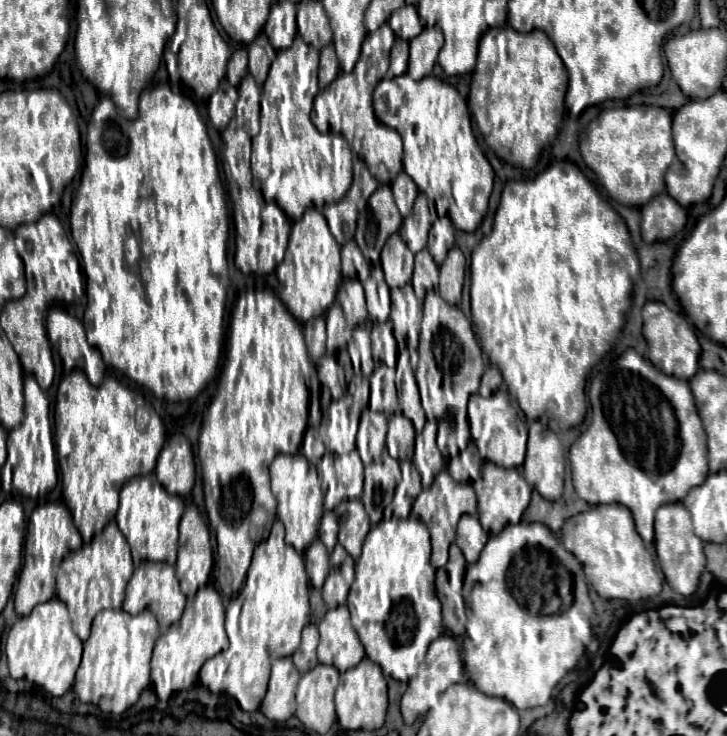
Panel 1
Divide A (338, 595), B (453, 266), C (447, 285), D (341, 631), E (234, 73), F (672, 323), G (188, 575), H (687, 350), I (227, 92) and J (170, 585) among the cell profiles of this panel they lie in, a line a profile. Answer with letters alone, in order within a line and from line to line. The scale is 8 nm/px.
A
B C
D
E
F H
G
I
J

